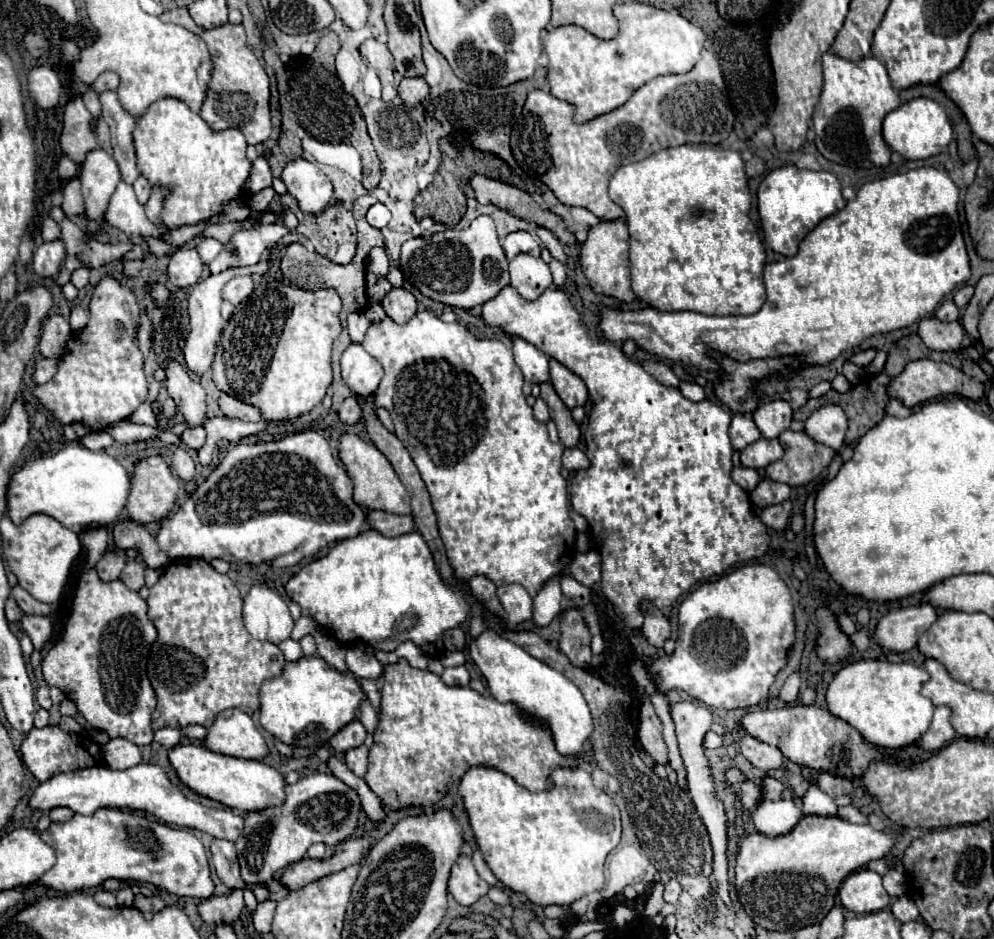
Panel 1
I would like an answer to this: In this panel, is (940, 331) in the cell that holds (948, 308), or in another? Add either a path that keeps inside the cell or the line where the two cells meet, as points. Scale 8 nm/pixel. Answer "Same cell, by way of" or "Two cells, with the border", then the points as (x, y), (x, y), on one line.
Two cells, with the border (933, 314), (943, 322), (961, 320)

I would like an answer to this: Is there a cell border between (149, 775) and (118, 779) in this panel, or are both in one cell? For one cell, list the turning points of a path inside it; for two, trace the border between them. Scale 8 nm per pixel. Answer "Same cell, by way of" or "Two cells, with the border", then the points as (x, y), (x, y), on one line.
Same cell, by way of (133, 795)

